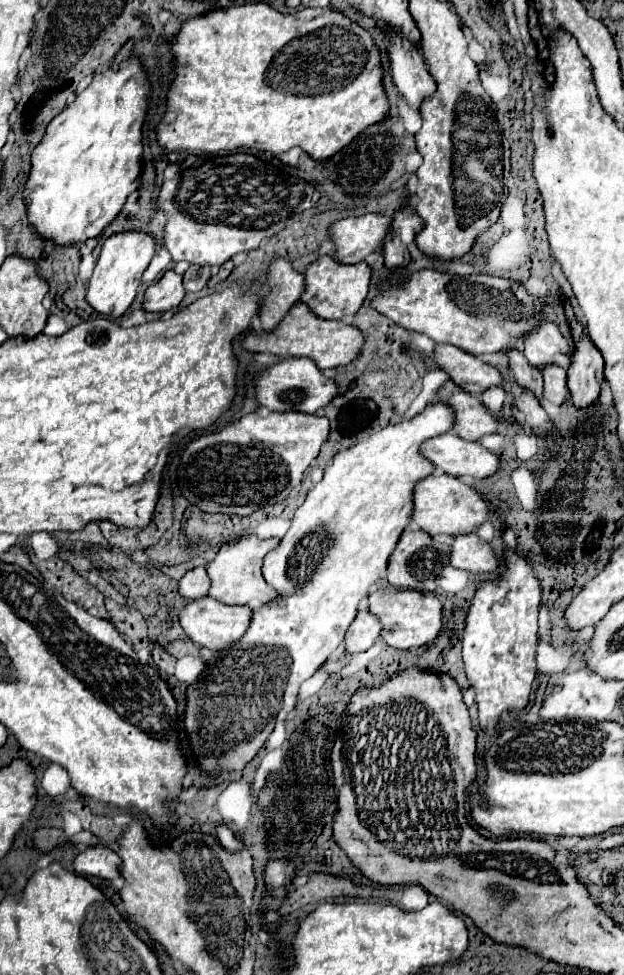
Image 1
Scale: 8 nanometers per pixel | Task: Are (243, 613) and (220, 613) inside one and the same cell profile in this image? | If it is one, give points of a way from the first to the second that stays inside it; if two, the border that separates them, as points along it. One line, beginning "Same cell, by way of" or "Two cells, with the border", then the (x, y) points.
Same cell, by way of (231, 618)

